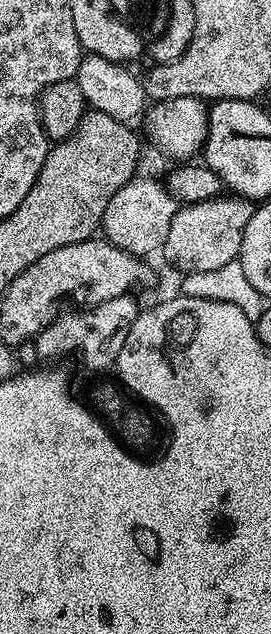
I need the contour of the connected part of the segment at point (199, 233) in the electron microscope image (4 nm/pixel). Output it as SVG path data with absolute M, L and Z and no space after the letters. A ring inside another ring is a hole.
M223 195L213 200L180 206L163 244L161 255L181 273L204 275L238 260L245 227L254 213L254 206L244 198Z

